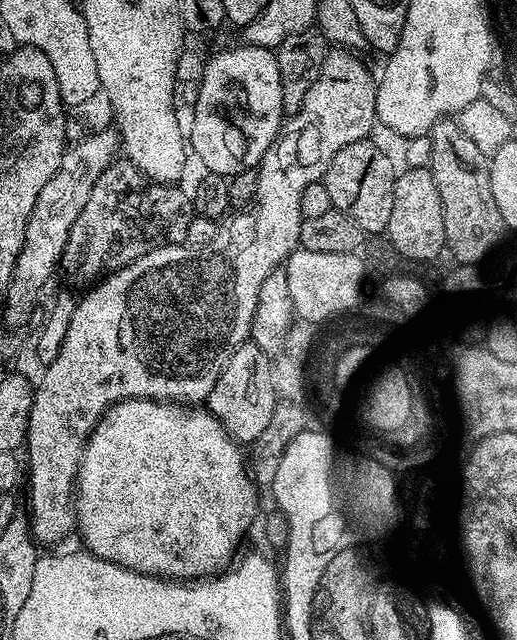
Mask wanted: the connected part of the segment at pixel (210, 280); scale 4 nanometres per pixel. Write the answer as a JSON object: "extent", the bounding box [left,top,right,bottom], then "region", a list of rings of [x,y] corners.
{"extent":[24,47,378,546],"region":[[[337,47],[331,48],[324,59],[324,67],[320,71],[318,81],[308,87],[308,95],[304,95],[304,103],[296,115],[286,117],[284,124],[277,137],[274,138],[274,144],[268,147],[268,151],[263,155],[262,160],[258,162],[258,186],[250,205],[243,213],[238,213],[235,217],[224,220],[218,226],[216,239],[208,243],[206,249],[197,250],[194,257],[186,257],[188,249],[185,244],[167,243],[158,248],[148,251],[148,255],[140,255],[131,265],[125,265],[123,269],[115,269],[112,273],[107,273],[93,287],[87,288],[86,293],[81,298],[77,298],[72,319],[68,323],[68,331],[64,335],[64,343],[60,343],[60,355],[52,359],[52,363],[41,370],[42,378],[36,381],[34,390],[34,402],[32,411],[28,419],[28,431],[26,432],[26,444],[24,446],[24,469],[28,474],[28,485],[30,481],[30,513],[28,512],[28,524],[30,526],[30,535],[39,546],[54,545],[57,541],[62,541],[70,532],[76,529],[76,482],[78,479],[78,468],[82,465],[82,456],[86,450],[86,440],[92,435],[92,431],[98,426],[98,420],[110,406],[115,405],[117,401],[133,401],[141,399],[144,401],[160,401],[163,403],[181,403],[186,407],[194,407],[199,403],[205,402],[209,398],[212,387],[216,379],[222,374],[222,368],[228,363],[230,356],[240,347],[250,336],[250,328],[256,315],[256,303],[260,299],[260,287],[272,271],[279,268],[285,262],[286,258],[299,248],[300,227],[302,226],[302,212],[300,211],[300,198],[304,196],[304,187],[308,183],[316,183],[323,180],[328,171],[328,163],[336,156],[336,151],[344,151],[348,143],[367,140],[371,136],[370,128],[376,125],[378,112],[376,111],[376,95],[378,87],[375,74],[370,74],[365,65],[351,52]]]}

